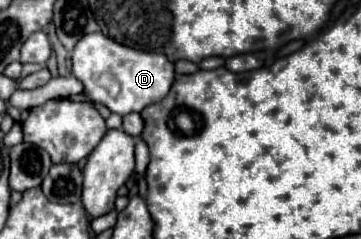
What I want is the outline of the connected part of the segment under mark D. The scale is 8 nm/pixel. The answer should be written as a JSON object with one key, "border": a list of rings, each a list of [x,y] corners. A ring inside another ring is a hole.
{"border":[[[89,33],[79,39],[71,55],[73,75],[83,83],[93,103],[105,105],[117,115],[141,113],[149,103],[159,103],[175,81],[175,65],[163,53],[147,53],[119,45],[103,33]]]}

